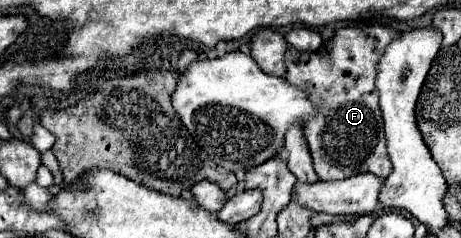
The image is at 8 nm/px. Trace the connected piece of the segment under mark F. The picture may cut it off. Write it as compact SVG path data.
M372 25L366 29L356 29L356 27L344 27L334 33L334 37L326 43L316 53L302 53L296 49L288 49L286 53L286 79L304 89L314 101L324 101L318 105L318 115L310 119L304 127L304 137L310 145L312 161L314 161L314 171L322 181L332 181L332 179L346 179L354 173L374 173L382 179L386 179L392 171L392 163L388 159L386 151L386 135L384 135L384 121L382 113L378 107L378 91L374 89L374 77L376 77L376 65L382 57L382 51L386 51L386 45L394 41L394 37L400 37L400 31L388 27L388 25Z

